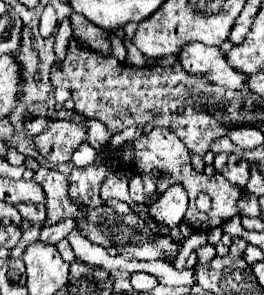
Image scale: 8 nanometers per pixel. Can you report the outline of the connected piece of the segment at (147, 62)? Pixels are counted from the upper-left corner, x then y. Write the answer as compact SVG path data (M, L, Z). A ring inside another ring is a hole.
M124 41L124 45L126 45L126 49L128 49L128 57L126 57L126 65L136 65L136 67L150 67L150 65L154 65L156 61L154 59L144 59L144 55L132 45L132 41Z

